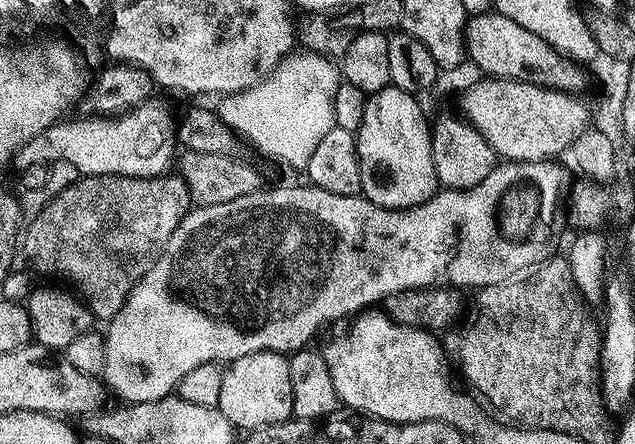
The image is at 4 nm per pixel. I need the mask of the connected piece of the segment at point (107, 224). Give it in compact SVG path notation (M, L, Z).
M166 173L164 175L156 175L150 179L143 177L131 177L130 175L83 175L75 181L74 184L67 186L61 193L46 205L42 212L34 219L28 220L27 226L23 231L23 255L27 260L30 268L34 267L41 275L58 275L61 280L72 287L78 296L87 304L90 311L98 320L108 321L115 318L119 313L119 309L123 309L123 305L127 301L129 294L135 289L135 285L141 278L148 273L151 265L155 265L155 261L159 261L159 257L163 253L163 249L167 245L167 241L171 241L171 233L175 233L175 229L179 225L179 221L183 221L183 217L191 210L191 200L189 197L189 186L185 183L184 178L180 174Z

